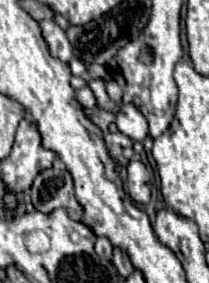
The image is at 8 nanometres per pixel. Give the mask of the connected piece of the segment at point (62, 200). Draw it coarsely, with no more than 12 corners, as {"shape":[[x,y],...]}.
{"shape":[[46,169],[32,185],[40,213],[64,207],[74,221],[82,205],[66,169]]}

